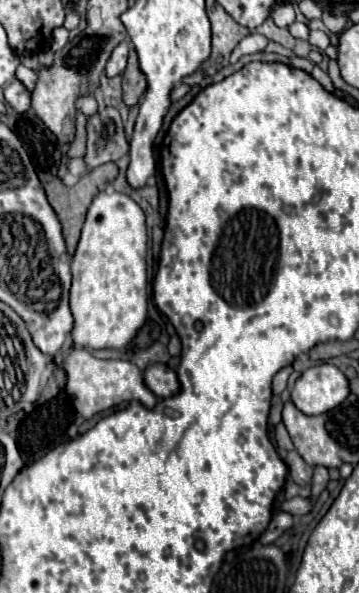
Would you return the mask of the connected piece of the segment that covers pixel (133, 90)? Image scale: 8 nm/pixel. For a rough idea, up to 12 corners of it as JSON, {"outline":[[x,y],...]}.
{"outline":[[131,49],[123,73],[123,99],[135,105],[141,101],[147,79]]}

